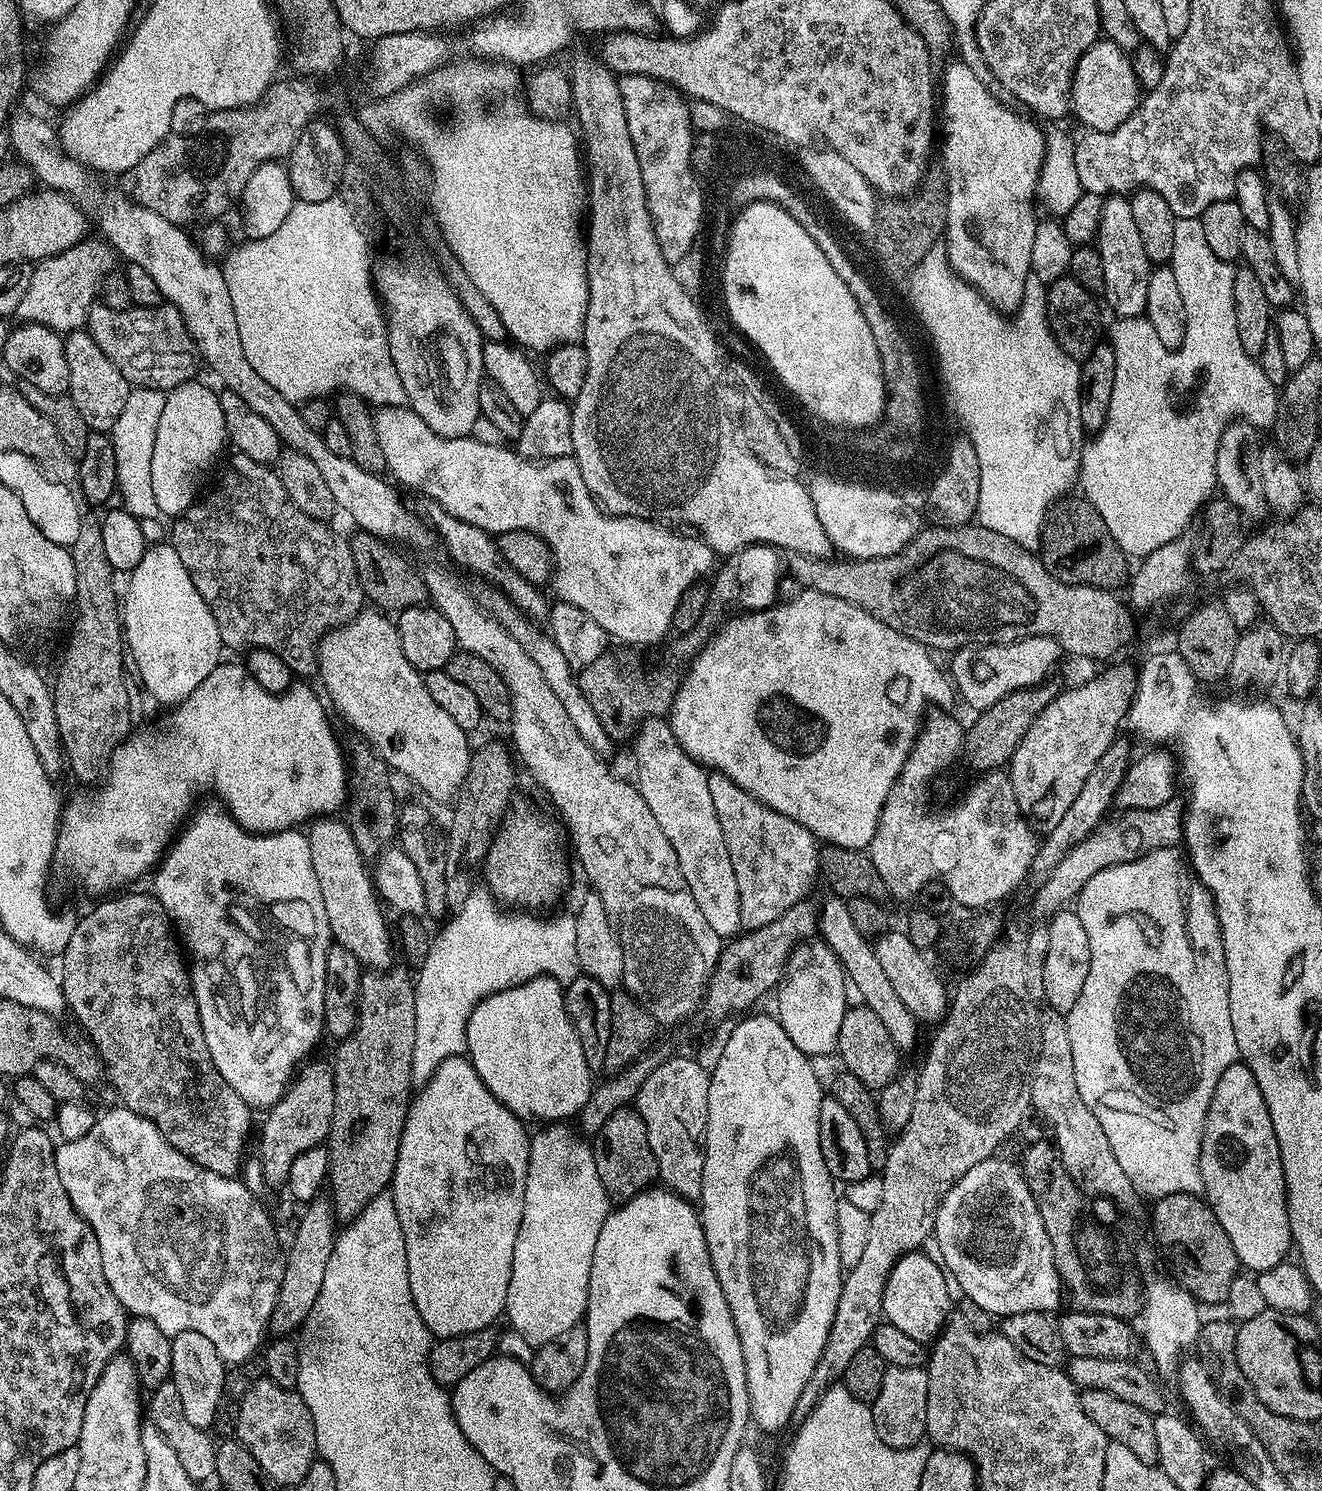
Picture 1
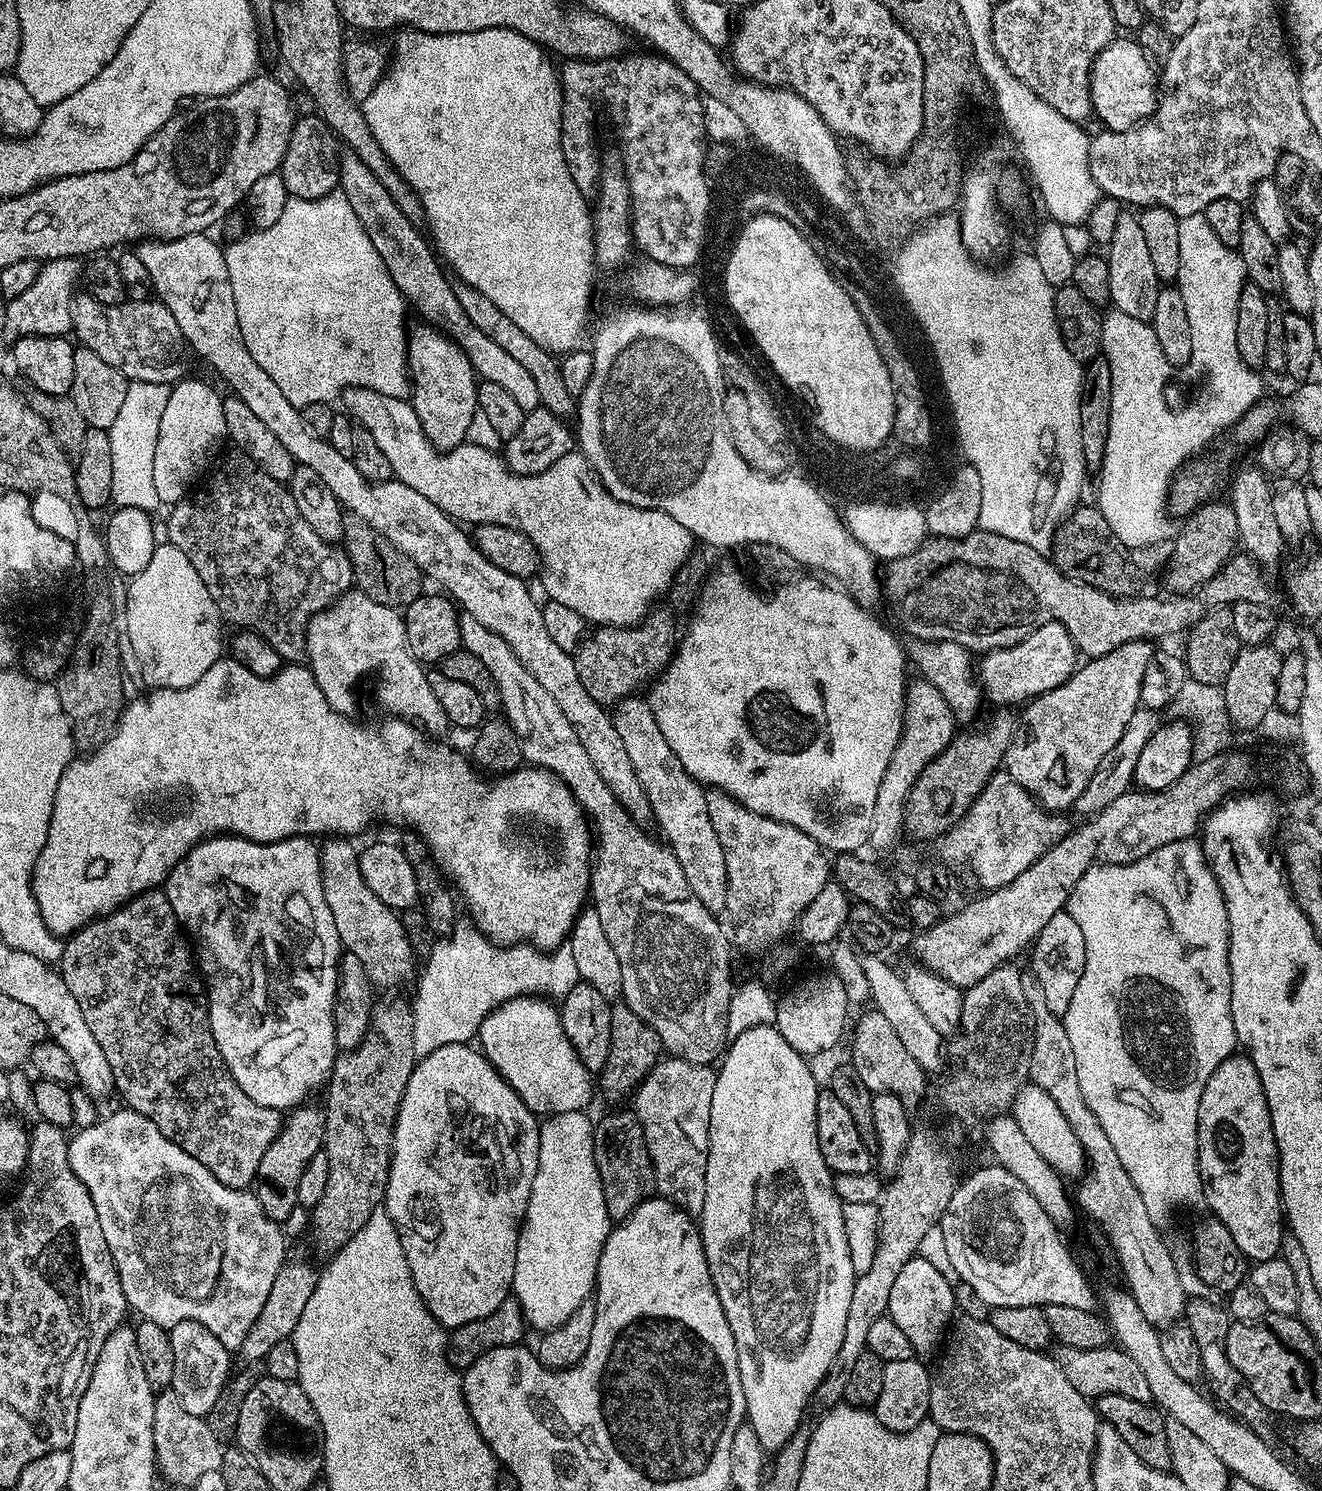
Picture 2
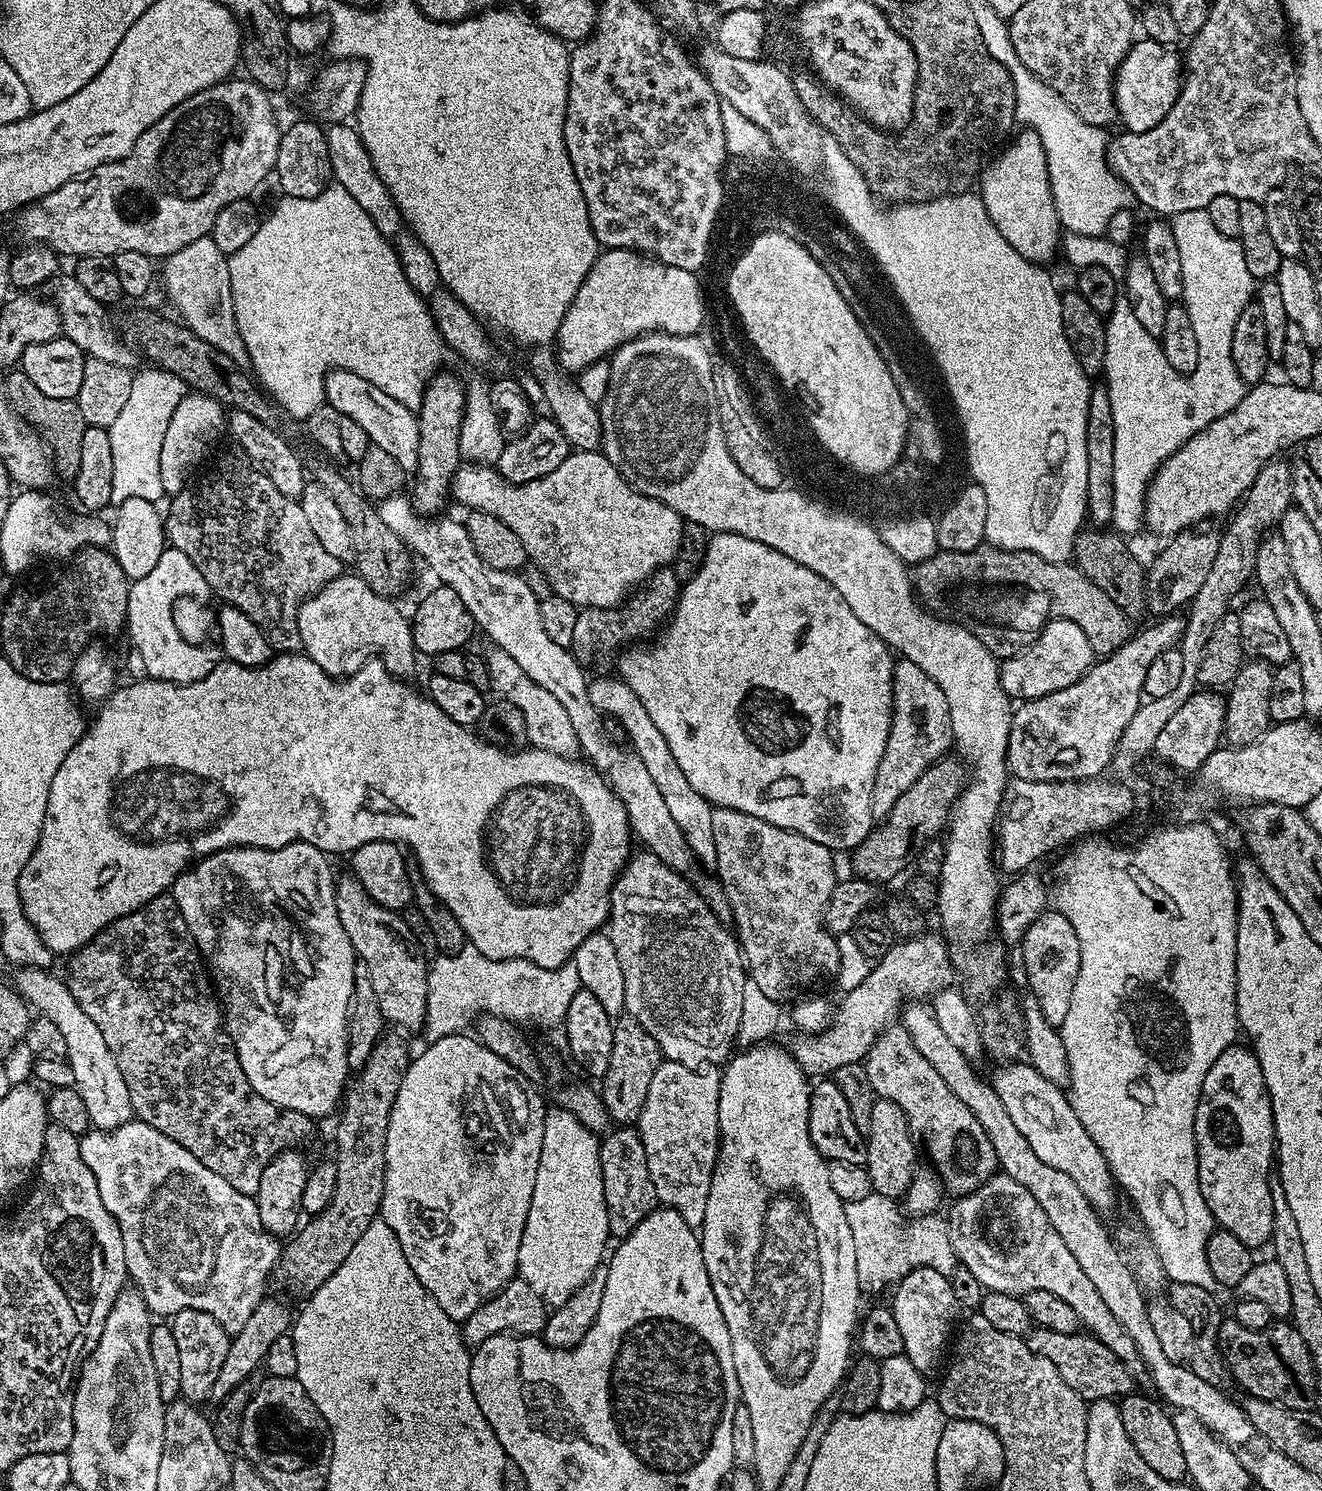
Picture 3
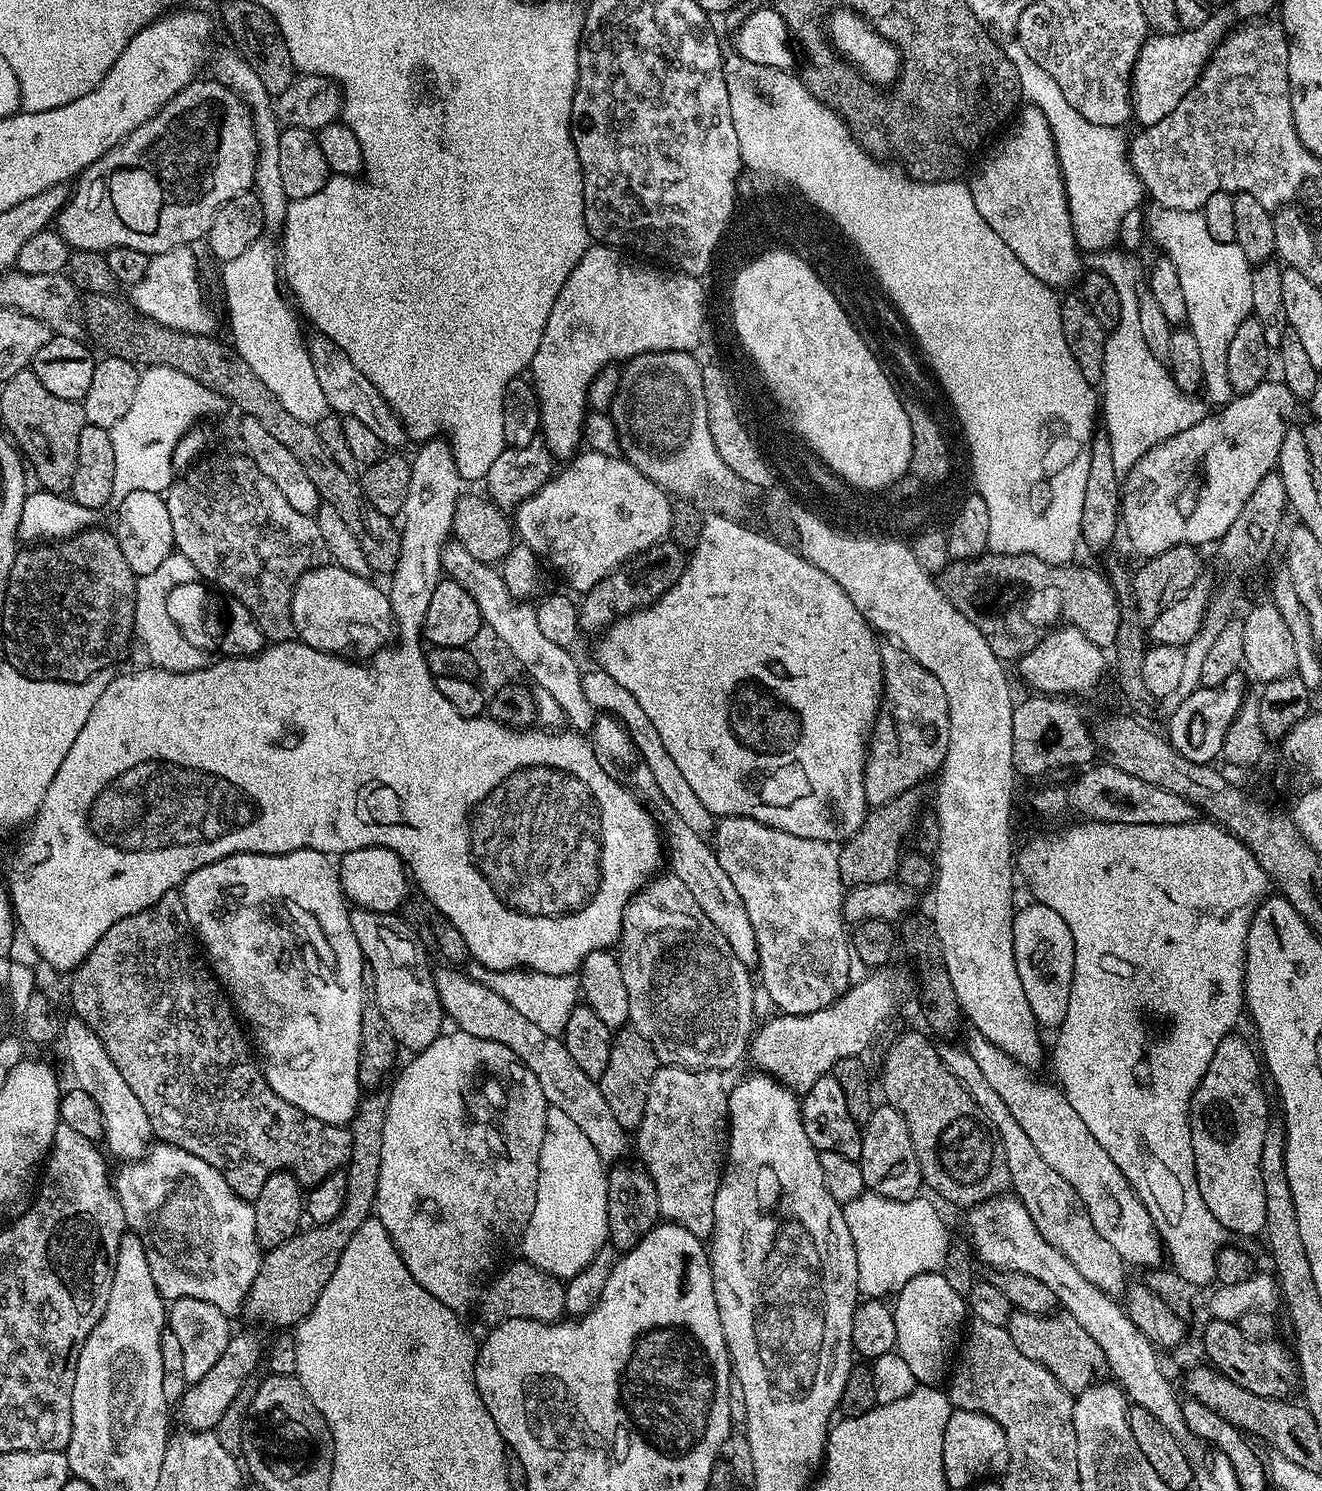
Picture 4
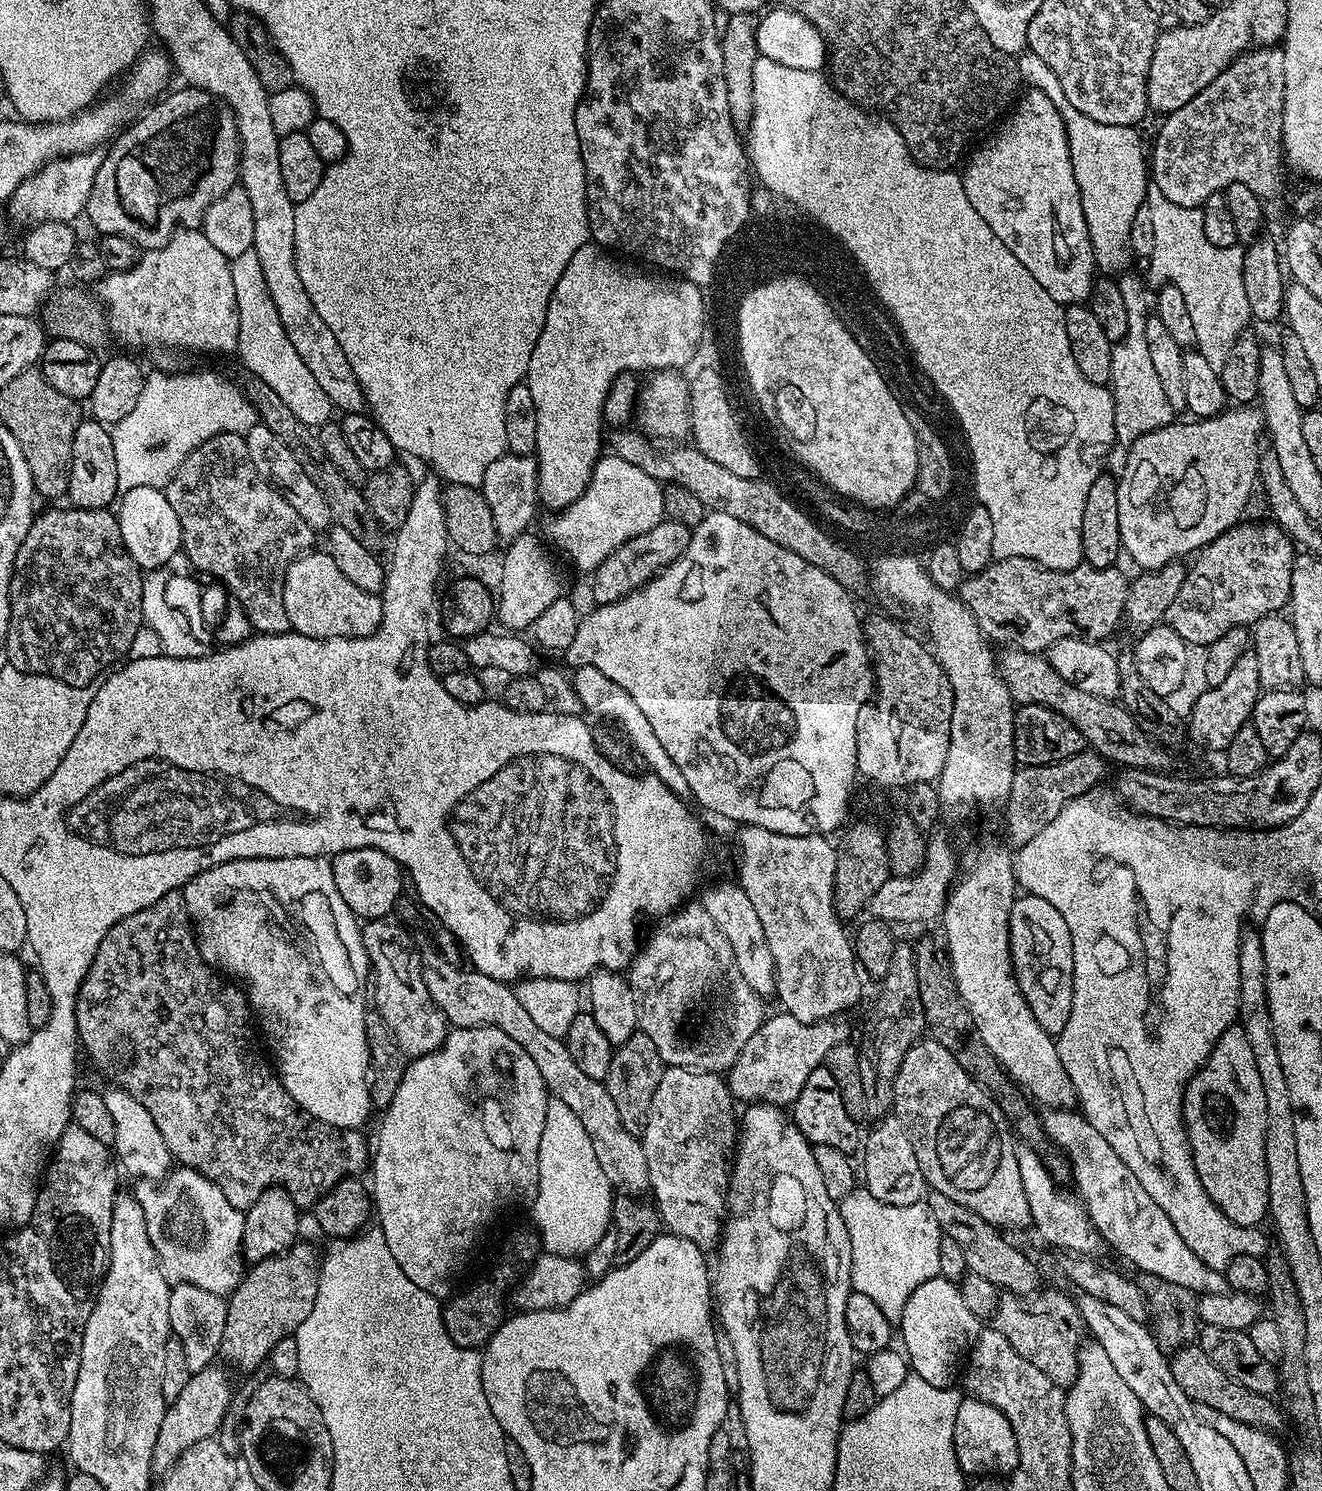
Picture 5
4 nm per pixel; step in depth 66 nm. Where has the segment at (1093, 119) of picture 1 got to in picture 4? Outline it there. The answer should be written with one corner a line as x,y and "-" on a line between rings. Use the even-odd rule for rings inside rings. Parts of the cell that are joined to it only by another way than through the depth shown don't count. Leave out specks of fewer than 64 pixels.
1212,14
1198,29
1179,31
1169,36
1153,35
1144,41
1132,71
1132,115
1140,126
1157,124
1186,98
1186,94
1204,72
1216,45
1224,39
1230,23
1224,16

